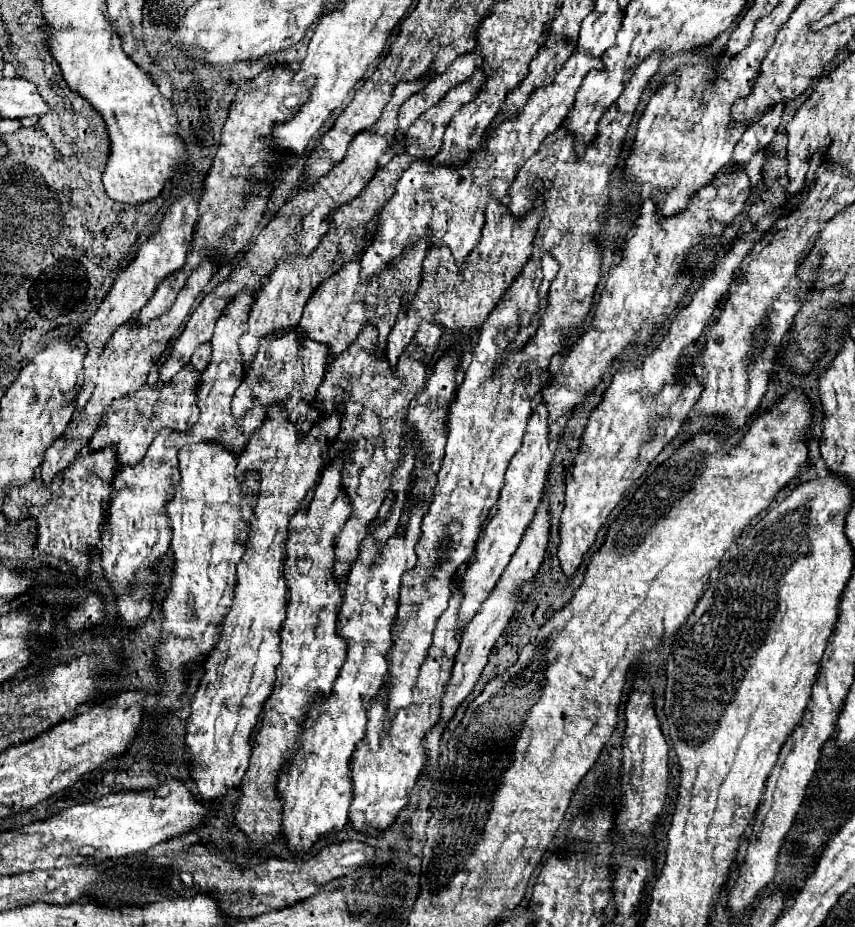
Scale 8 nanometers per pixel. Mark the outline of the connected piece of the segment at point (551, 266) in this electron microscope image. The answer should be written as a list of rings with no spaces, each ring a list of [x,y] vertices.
[[[548,254],[546,258],[542,258],[542,272],[544,272],[544,280],[542,280],[542,286],[540,286],[540,298],[544,298],[546,296],[546,292],[548,292],[548,286],[550,286],[550,282],[554,280],[554,276],[558,274],[558,262]]]

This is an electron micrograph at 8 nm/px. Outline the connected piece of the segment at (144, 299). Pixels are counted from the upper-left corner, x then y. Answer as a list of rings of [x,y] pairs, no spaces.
[[[196,194],[184,196],[184,198],[180,198],[178,202],[172,204],[170,212],[160,222],[158,232],[154,232],[150,236],[150,240],[140,248],[136,260],[118,274],[112,290],[102,300],[100,308],[96,310],[96,314],[80,330],[78,338],[82,342],[86,342],[88,348],[104,348],[104,344],[110,340],[110,336],[116,332],[118,326],[126,324],[128,320],[132,320],[132,318],[136,318],[140,314],[140,310],[154,296],[156,286],[166,276],[170,276],[172,272],[176,272],[176,270],[180,270],[184,266],[196,222],[198,222],[198,200],[196,200]]]

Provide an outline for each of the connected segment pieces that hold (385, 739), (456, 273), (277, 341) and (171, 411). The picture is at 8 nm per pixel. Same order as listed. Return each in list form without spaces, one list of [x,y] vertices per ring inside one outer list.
[[[454,586],[452,600],[448,610],[438,618],[434,628],[434,642],[428,648],[428,656],[420,666],[418,680],[412,688],[414,702],[408,708],[400,708],[392,718],[390,732],[384,732],[384,716],[386,716],[386,698],[374,702],[368,708],[368,728],[364,740],[356,746],[352,754],[352,804],[348,810],[348,822],[352,828],[366,836],[380,836],[388,830],[398,812],[408,804],[410,792],[424,770],[426,754],[422,740],[426,732],[438,722],[440,718],[440,700],[444,696],[444,686],[450,680],[450,672],[454,666],[454,656],[460,646],[460,628],[458,628],[458,608],[460,608],[462,594]]]
[[[538,196],[534,204],[536,206],[524,220],[516,220],[510,216],[508,208],[492,200],[486,206],[486,226],[482,230],[480,244],[468,256],[462,270],[454,264],[448,248],[428,250],[424,268],[422,268],[422,282],[416,292],[414,306],[412,310],[406,310],[404,316],[398,318],[396,326],[392,328],[388,336],[386,360],[394,370],[402,350],[412,342],[414,334],[418,332],[420,320],[436,322],[440,328],[450,332],[460,332],[462,336],[470,336],[488,320],[488,314],[498,306],[506,290],[524,270],[524,264],[532,258],[532,242],[534,242],[538,224],[542,220],[542,210],[538,210],[542,204],[542,198]]]
[[[288,330],[282,336],[272,334],[268,338],[260,340],[260,350],[252,362],[252,368],[246,372],[242,384],[238,386],[234,400],[232,400],[232,414],[234,416],[244,416],[248,408],[252,406],[252,398],[256,398],[260,404],[282,404],[288,412],[288,418],[300,432],[308,432],[312,424],[320,418],[320,412],[312,408],[312,402],[316,398],[318,386],[324,380],[324,368],[326,368],[326,356],[328,356],[328,346],[314,342],[314,340],[304,340],[304,346],[300,348],[296,330]]]
[[[184,366],[170,382],[160,384],[160,386],[144,384],[136,392],[136,396],[132,396],[130,400],[114,402],[104,416],[104,424],[98,428],[98,432],[88,442],[88,450],[98,452],[104,448],[114,448],[116,460],[118,460],[116,464],[116,472],[118,472],[120,466],[138,464],[148,452],[154,436],[162,428],[170,428],[176,432],[190,430],[198,420],[198,406],[194,404],[198,378],[200,378],[200,372],[196,372],[192,366]]]

